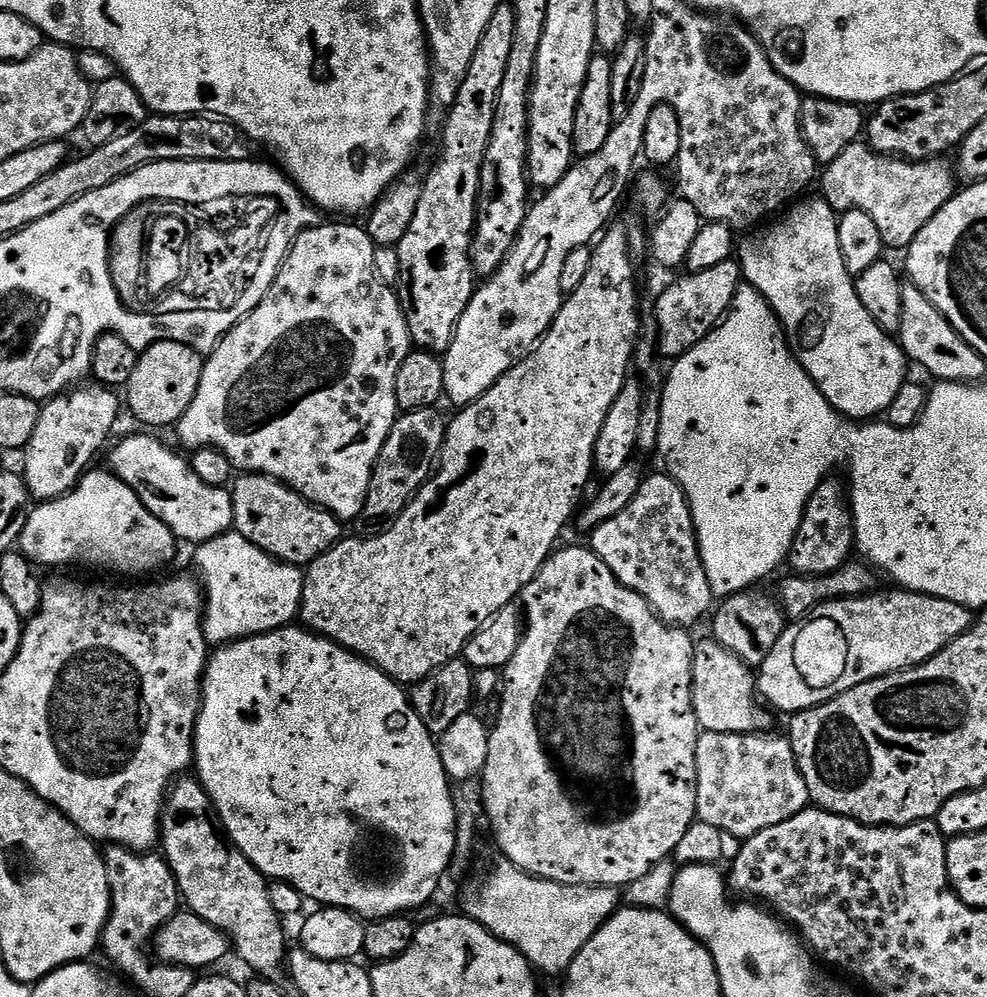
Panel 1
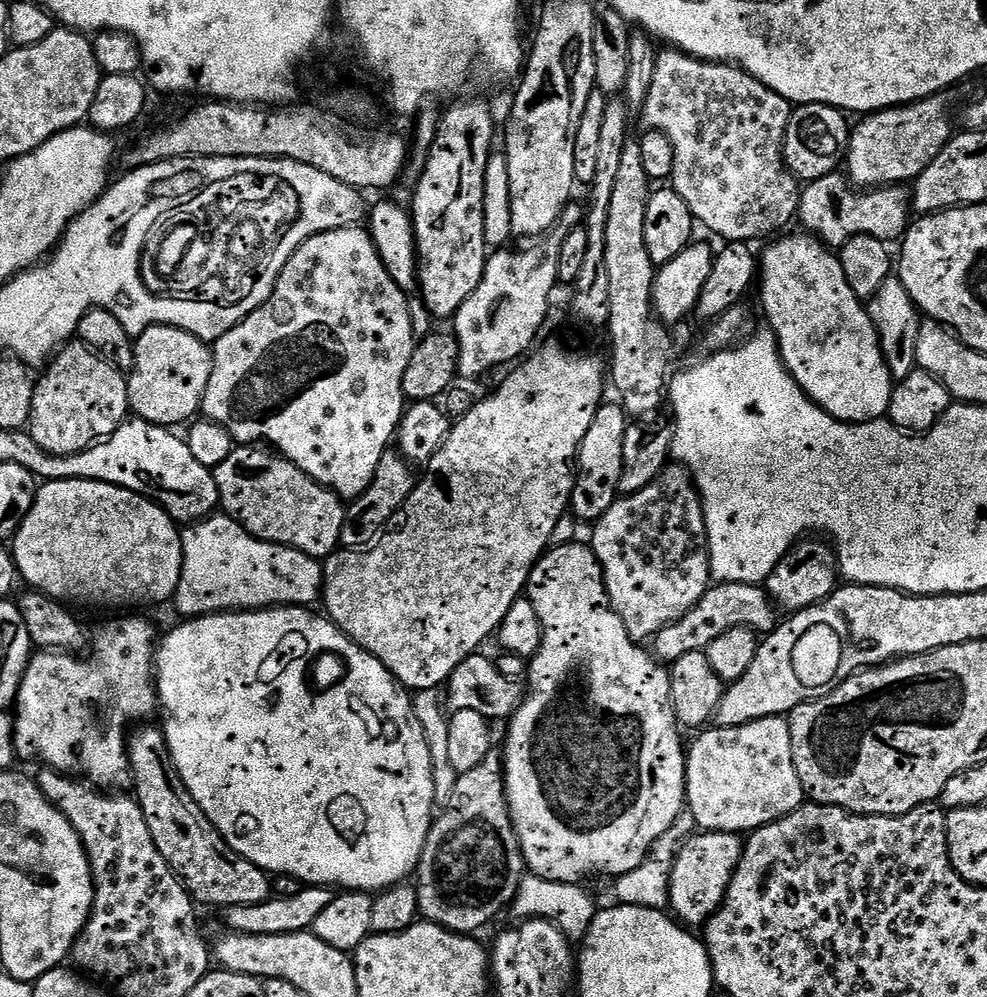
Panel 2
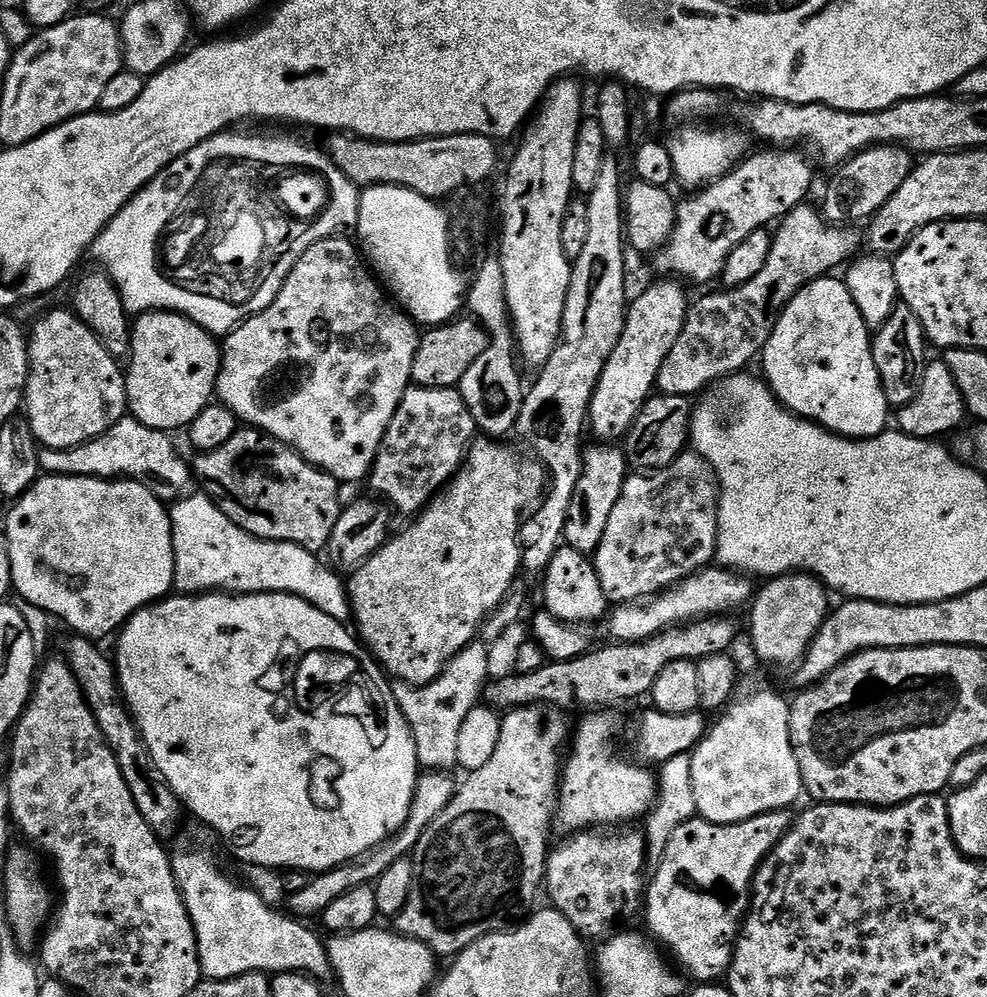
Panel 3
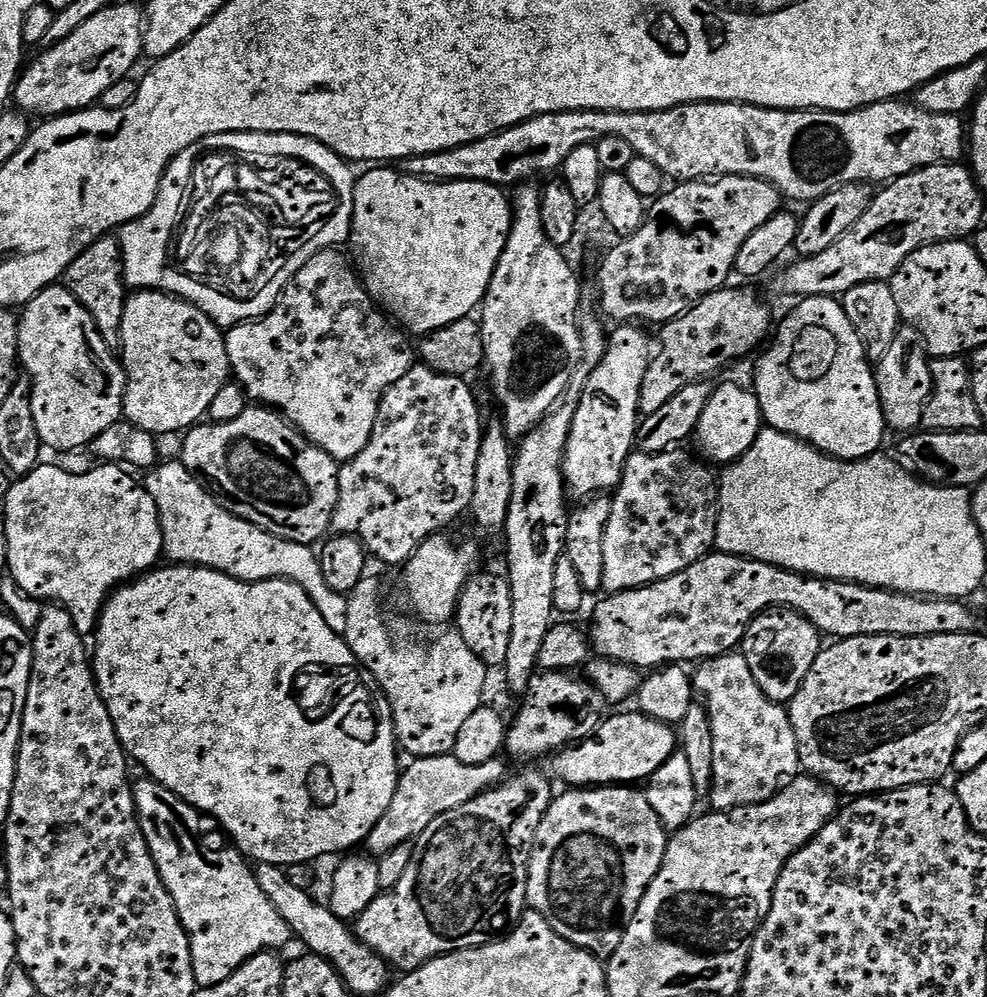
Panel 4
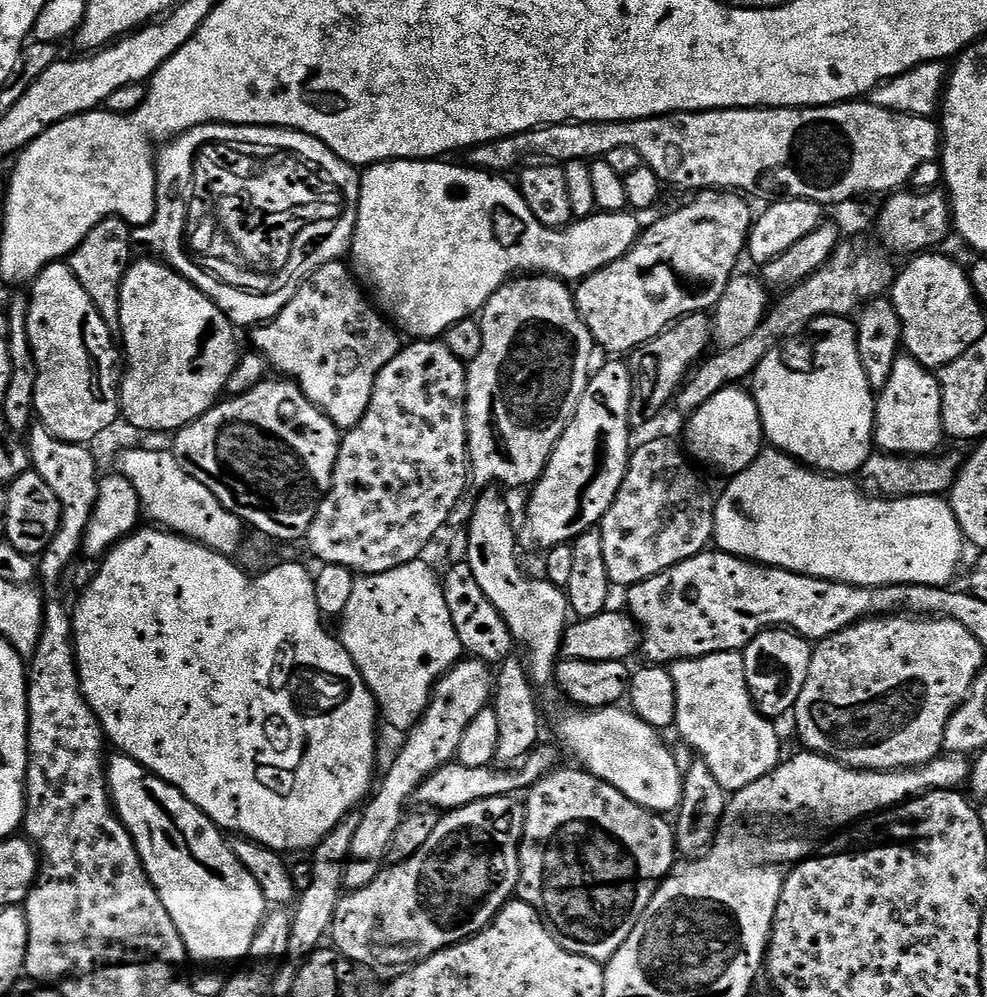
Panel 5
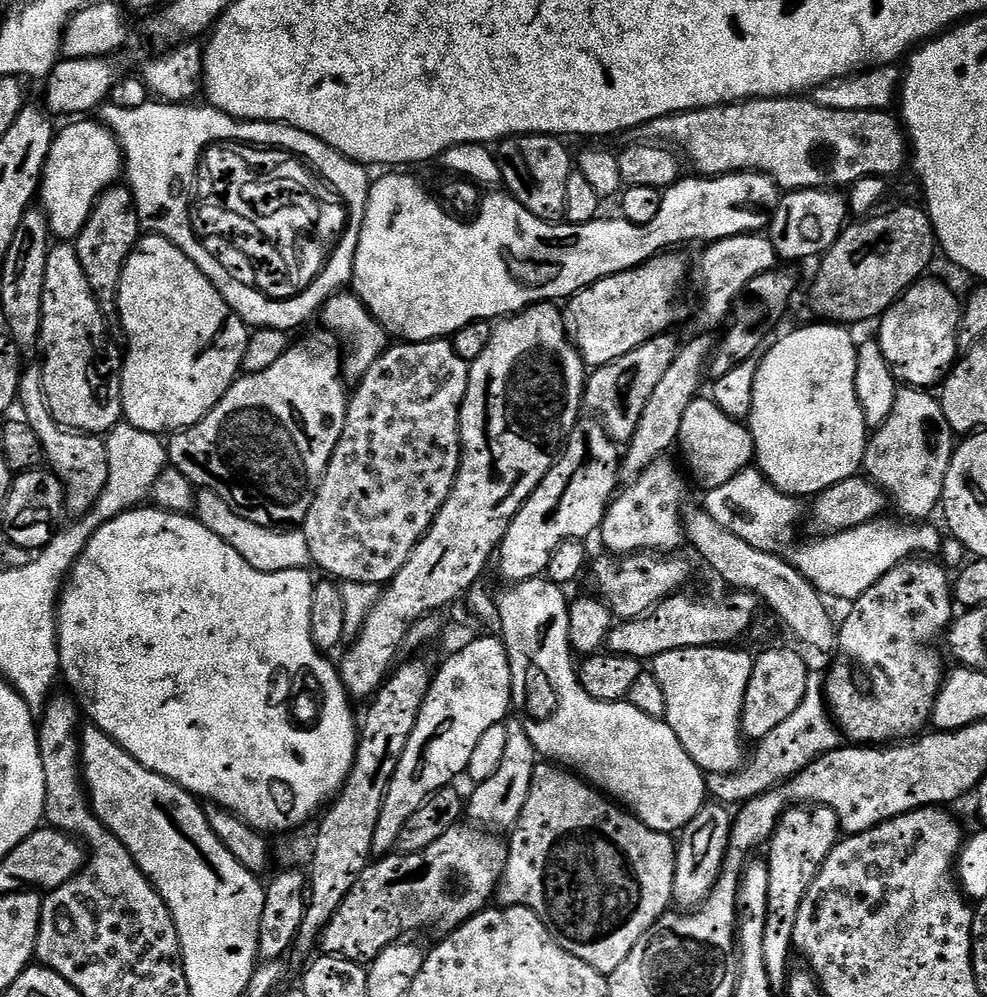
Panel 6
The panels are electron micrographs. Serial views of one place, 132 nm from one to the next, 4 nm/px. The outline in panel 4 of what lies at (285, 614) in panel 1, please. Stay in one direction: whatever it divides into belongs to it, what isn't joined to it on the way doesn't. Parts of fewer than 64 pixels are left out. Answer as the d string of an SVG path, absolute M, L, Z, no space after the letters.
M179 460L157 463L156 467L147 473L147 476L148 493L154 498L156 509L160 512L160 522L164 526L164 551L167 559L172 559L169 561L218 570L230 578L241 580L247 584L257 584L263 580L294 582L298 586L302 586L302 590L306 590L306 594L314 602L318 614L322 614L322 618L326 618L326 626L330 626L330 630L343 634L346 630L348 596L334 590L330 586L330 582L326 582L326 574L322 574L320 558L315 547L290 542L286 538L278 538L274 534L246 522L242 517L234 515L208 491L204 481L184 464L181 464Z

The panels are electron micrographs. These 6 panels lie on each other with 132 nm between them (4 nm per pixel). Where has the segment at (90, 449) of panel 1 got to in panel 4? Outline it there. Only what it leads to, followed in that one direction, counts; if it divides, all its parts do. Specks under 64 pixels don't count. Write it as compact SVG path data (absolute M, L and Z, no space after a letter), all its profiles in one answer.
M53 286L42 289L29 304L23 305L19 322L20 362L23 371L28 371L28 376L32 379L30 391L32 393L32 405L34 406L34 422L38 426L41 445L43 445L45 449L57 448L60 452L72 452L75 448L87 449L92 441L98 438L98 434L102 434L102 430L110 430L116 424L121 423L122 417L124 416L126 373L123 363L118 359L117 353L115 356L115 354L108 349L109 341L101 334L100 327L94 322L90 310L86 310L86 306L82 306L82 302L80 302L66 286Z

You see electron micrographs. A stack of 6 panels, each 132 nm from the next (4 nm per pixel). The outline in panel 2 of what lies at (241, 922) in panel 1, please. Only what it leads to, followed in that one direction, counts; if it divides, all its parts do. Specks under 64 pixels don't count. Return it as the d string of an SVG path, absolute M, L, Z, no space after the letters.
M152 726L137 727L129 735L128 767L131 787L136 787L134 799L146 818L146 826L150 826L150 838L154 838L158 854L166 858L197 905L213 904L219 910L227 910L234 906L254 906L269 899L274 892L269 873L243 860L224 841L198 802L194 802L190 790L186 790L168 752L163 731L148 727Z

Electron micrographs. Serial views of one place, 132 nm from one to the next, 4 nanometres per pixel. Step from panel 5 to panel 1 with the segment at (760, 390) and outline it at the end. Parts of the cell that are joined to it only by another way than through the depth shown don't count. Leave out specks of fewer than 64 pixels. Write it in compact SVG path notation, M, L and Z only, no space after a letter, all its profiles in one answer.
M823 198L808 199L793 203L775 221L777 224L773 228L745 235L748 237L738 244L738 263L743 279L759 290L774 310L784 333L788 335L788 347L796 355L796 361L804 367L806 374L810 374L830 406L853 422L868 422L879 412L880 415L887 413L890 402L894 402L898 390L902 390L906 383L907 376L904 375L910 369L910 361L890 333L870 318L866 306L862 306L858 298L855 279L846 270L846 262L838 246L840 222L837 213Z

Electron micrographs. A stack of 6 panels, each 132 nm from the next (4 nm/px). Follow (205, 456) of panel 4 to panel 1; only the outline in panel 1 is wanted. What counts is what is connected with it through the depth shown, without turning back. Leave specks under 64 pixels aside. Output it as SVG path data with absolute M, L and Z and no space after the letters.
M240 474L230 488L234 502L234 531L242 534L258 550L266 550L276 560L307 566L326 554L342 539L342 521L324 508L311 504L280 480L269 476Z

